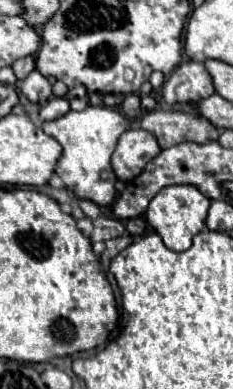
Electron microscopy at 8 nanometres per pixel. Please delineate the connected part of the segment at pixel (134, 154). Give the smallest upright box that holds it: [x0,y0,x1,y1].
[111,128,161,182]

